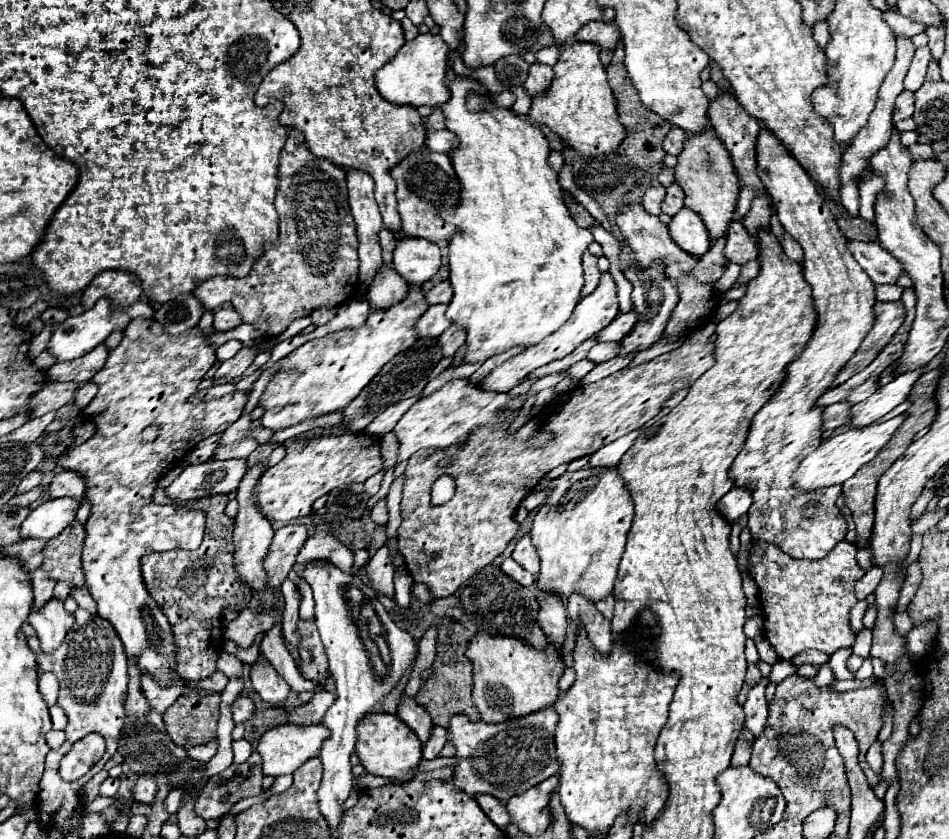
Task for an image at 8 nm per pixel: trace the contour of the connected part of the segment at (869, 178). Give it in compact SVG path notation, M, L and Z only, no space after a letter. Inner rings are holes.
M866 173L863 180L864 181L859 184L859 216L866 222L872 223L874 221L876 195L884 188L885 182L883 178L868 173Z

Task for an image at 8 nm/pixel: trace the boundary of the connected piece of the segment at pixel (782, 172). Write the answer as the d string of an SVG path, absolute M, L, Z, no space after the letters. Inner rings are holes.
M764 125L760 127L758 139L756 139L756 159L758 159L758 177L762 179L768 195L774 199L782 227L800 243L804 251L804 279L812 287L812 299L814 299L814 309L816 309L816 329L812 331L812 337L802 349L802 353L794 357L794 361L790 361L790 365L786 367L786 379L782 381L780 389L754 415L744 449L738 453L738 457L734 459L730 467L730 477L734 479L738 487L750 489L754 497L754 503L748 509L748 527L754 539L772 543L796 559L822 559L834 549L836 543L840 543L846 537L846 531L848 531L846 519L836 507L836 499L842 487L834 485L834 487L826 487L826 489L818 489L810 493L800 493L792 485L790 475L794 473L798 463L808 453L812 453L822 441L822 407L818 407L816 401L834 385L834 379L840 373L840 369L846 365L850 357L854 357L858 345L872 329L876 293L874 293L874 283L870 281L870 277L864 273L858 261L850 257L850 249L846 249L846 235L838 227L832 211L824 203L824 197L818 193L816 185L812 183L804 167L786 151L780 139Z

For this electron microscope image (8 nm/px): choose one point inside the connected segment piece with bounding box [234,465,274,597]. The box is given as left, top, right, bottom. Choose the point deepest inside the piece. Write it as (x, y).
(253, 533)

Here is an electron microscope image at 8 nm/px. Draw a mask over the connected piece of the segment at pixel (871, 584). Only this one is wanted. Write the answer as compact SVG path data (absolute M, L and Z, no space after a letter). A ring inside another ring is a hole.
M872 567L860 581L856 582L856 599L866 599L882 579L882 569Z

